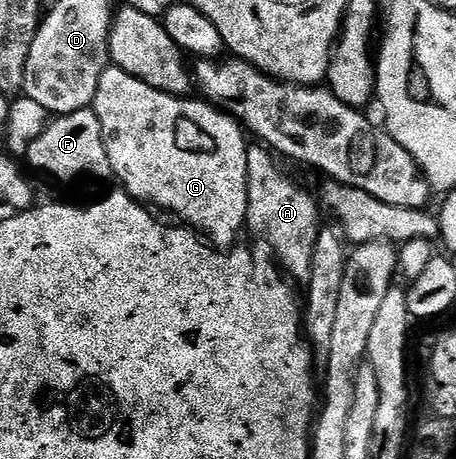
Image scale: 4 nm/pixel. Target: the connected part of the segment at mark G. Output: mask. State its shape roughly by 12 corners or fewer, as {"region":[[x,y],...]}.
{"region":[[111,65],[92,110],[126,194],[230,249],[248,139]]}

